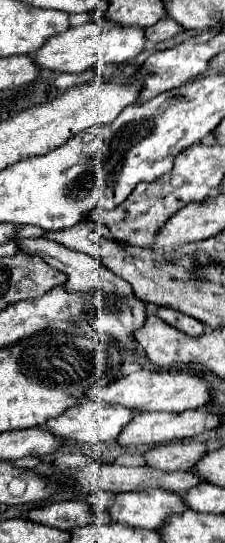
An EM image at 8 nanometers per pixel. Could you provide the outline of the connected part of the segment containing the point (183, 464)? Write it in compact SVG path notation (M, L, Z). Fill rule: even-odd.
M170 443L158 445L144 453L146 465L158 471L188 471L206 453L204 443Z

